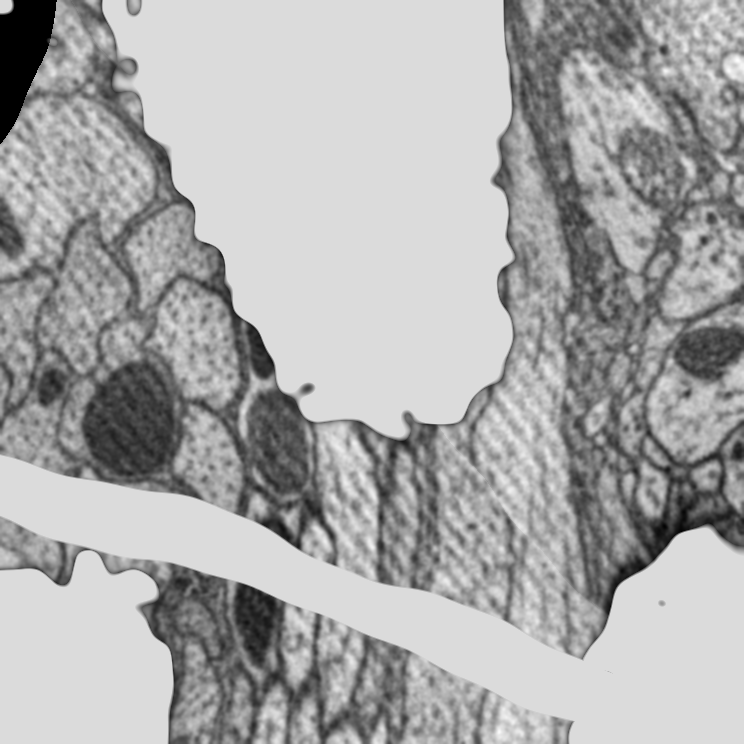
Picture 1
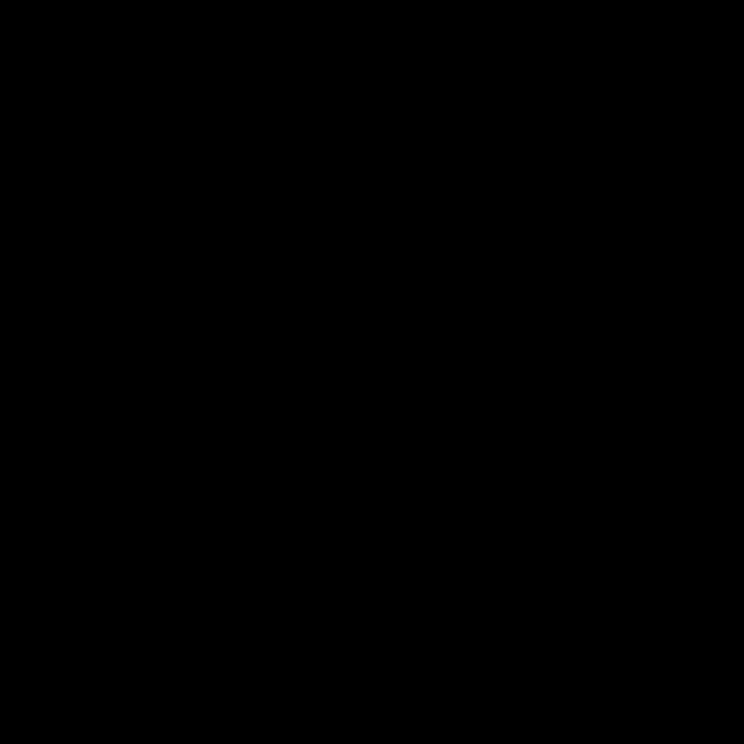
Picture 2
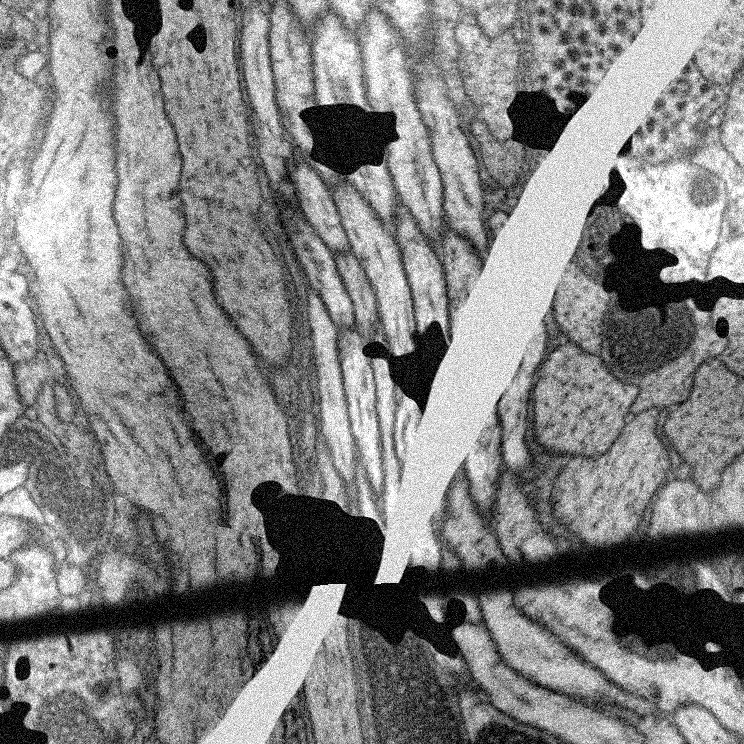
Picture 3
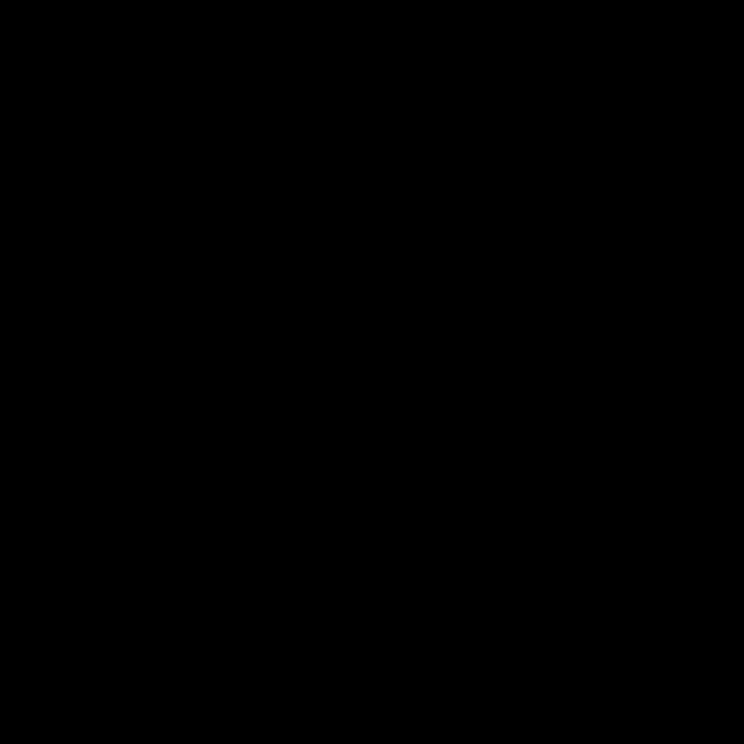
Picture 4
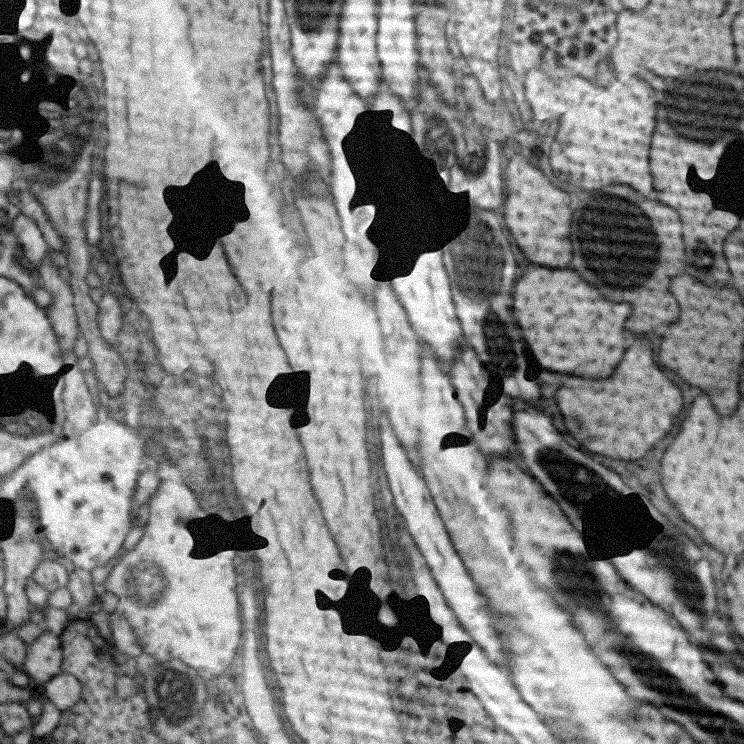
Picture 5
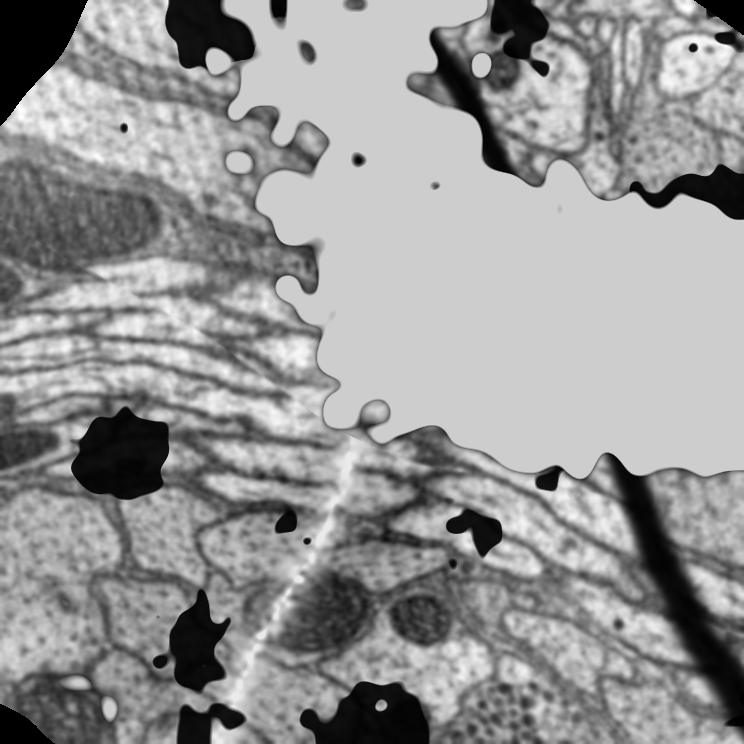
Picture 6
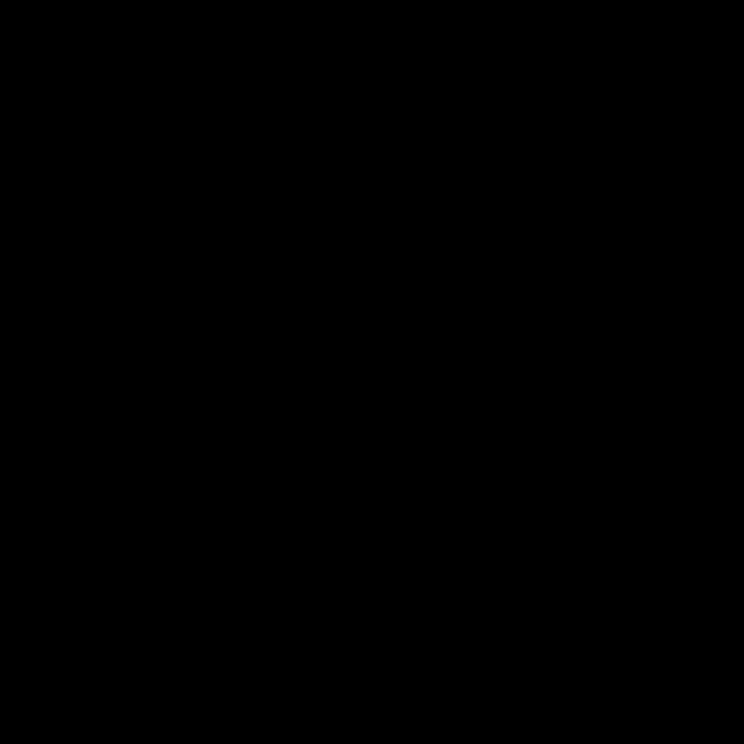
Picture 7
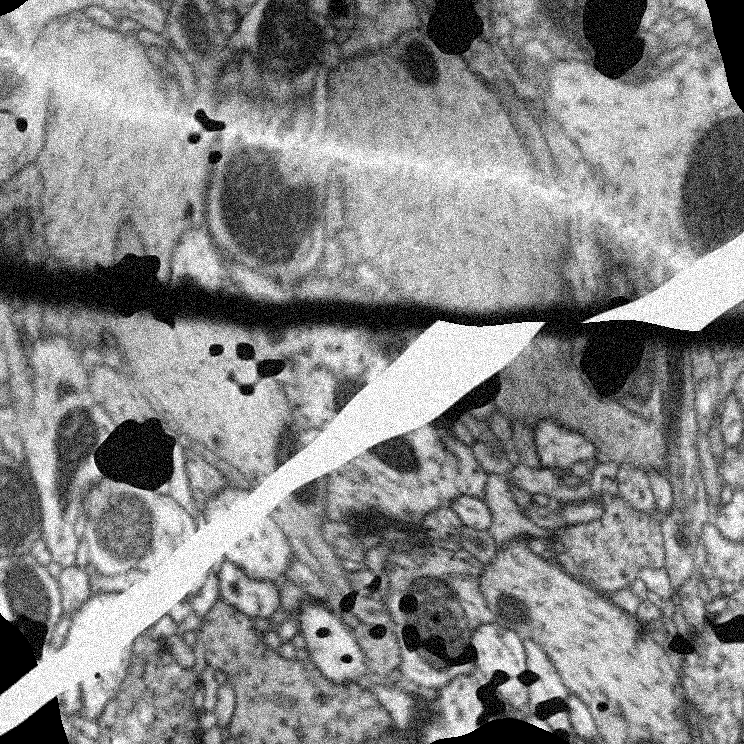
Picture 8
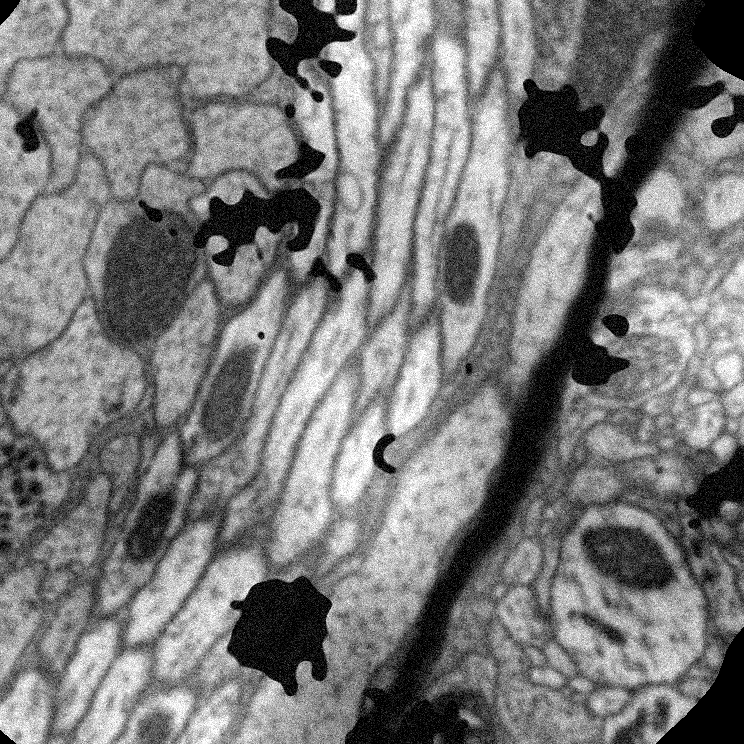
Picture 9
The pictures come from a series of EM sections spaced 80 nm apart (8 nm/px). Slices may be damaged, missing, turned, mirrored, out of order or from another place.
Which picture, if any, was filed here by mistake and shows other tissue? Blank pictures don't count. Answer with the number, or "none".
8

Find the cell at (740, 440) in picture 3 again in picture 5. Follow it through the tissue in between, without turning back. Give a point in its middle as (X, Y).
(703, 349)

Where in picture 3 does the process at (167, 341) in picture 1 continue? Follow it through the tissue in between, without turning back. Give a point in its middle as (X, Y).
(579, 407)

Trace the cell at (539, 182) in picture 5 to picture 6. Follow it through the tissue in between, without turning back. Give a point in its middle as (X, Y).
(383, 565)

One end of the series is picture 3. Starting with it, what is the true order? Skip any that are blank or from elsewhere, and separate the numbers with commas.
3, 6, 9, 1, 5

